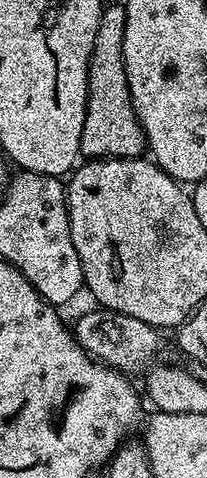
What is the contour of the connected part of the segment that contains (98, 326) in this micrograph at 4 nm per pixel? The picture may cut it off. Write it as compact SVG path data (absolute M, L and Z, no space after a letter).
M96 310L85 312L72 325L71 331L77 337L79 346L88 356L113 368L116 372L134 374L144 373L154 363L153 355L161 348L162 333L152 328L147 322L139 322L139 318L131 318L127 314Z

